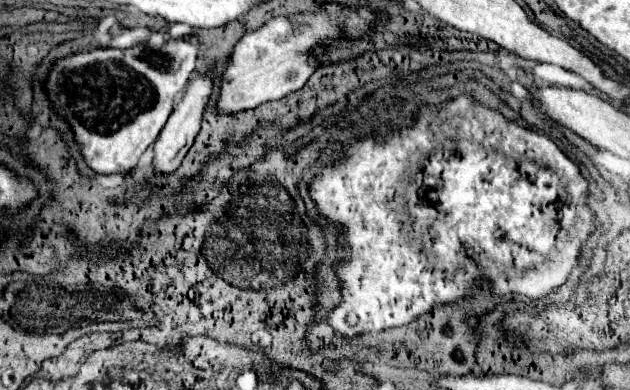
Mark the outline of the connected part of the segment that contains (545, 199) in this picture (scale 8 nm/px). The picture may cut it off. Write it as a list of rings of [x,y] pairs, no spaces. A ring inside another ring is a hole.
[[[466,95],[458,97],[452,103],[436,105],[434,109],[426,109],[426,107],[420,109],[418,123],[414,123],[408,129],[404,127],[398,133],[392,133],[384,141],[376,135],[362,141],[354,141],[346,153],[346,159],[336,161],[336,165],[326,165],[324,173],[316,175],[310,183],[310,197],[318,203],[320,213],[344,225],[346,233],[344,237],[340,237],[340,241],[346,243],[350,251],[350,259],[346,259],[342,265],[336,267],[338,277],[342,281],[342,303],[330,313],[328,317],[330,325],[336,331],[340,331],[344,337],[354,337],[362,331],[382,331],[388,327],[402,327],[408,325],[418,315],[432,311],[434,305],[462,297],[464,289],[472,285],[474,279],[478,279],[480,275],[490,277],[494,283],[494,291],[500,295],[522,293],[536,299],[546,293],[552,293],[556,287],[560,287],[566,281],[570,269],[576,265],[576,257],[582,241],[592,231],[592,215],[590,209],[584,205],[586,191],[588,191],[588,181],[580,175],[578,165],[574,165],[548,137],[538,135],[536,131],[524,129],[520,125],[514,125],[512,121],[506,121],[498,111],[486,109],[474,103]],[[348,315],[356,315],[356,323],[348,323],[346,321]]]

